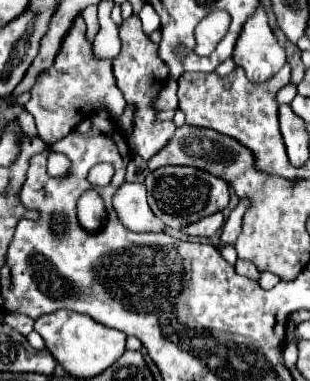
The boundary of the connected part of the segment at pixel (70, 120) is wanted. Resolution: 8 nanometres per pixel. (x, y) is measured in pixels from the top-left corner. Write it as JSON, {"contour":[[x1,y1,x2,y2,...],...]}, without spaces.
{"contour":[[79,17,73,23,69,37,65,37,65,45,61,47,57,61,45,73,41,73,37,85,31,89,31,99,27,101,25,109,35,117,39,137,51,145,69,135,83,119,99,109,107,109,109,117,117,121,123,115,125,105,123,93,115,85,111,61,93,57,93,45,85,37,85,21]]}

